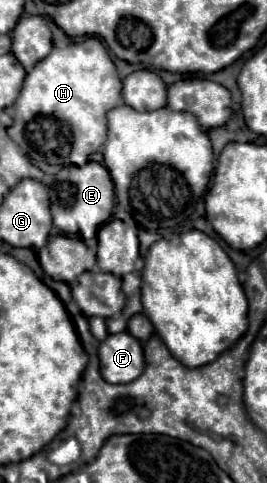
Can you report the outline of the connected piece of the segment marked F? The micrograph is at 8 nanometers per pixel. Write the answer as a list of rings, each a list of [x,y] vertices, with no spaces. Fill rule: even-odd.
[[[127,331],[109,335],[99,345],[101,375],[107,383],[129,383],[135,381],[145,367],[143,347]]]

